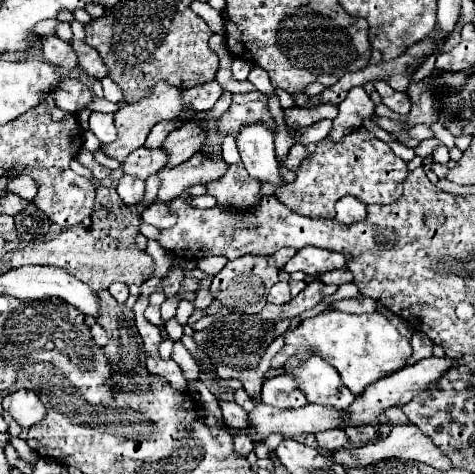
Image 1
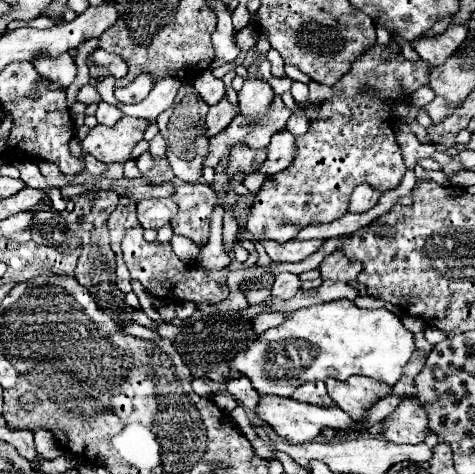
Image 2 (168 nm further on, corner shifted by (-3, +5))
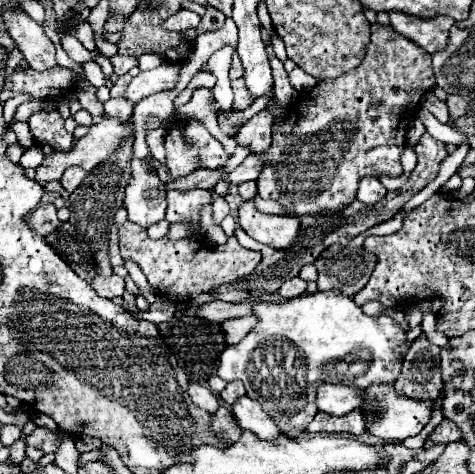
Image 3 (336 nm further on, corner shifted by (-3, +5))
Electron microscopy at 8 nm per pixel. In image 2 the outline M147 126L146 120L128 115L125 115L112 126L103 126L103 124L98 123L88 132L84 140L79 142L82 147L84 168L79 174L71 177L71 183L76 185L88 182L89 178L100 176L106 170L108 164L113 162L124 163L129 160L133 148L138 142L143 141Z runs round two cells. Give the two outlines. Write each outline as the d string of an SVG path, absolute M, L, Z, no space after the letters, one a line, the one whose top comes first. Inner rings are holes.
M125 115L112 126L97 124L82 140L83 155L91 155L104 164L124 163L138 142L143 141L148 124L141 118Z
M83 155L82 157L84 168L80 171L76 176L71 177L71 183L82 184L89 181L89 178L100 176L107 168L107 164L103 162L98 162L94 156L91 155Z

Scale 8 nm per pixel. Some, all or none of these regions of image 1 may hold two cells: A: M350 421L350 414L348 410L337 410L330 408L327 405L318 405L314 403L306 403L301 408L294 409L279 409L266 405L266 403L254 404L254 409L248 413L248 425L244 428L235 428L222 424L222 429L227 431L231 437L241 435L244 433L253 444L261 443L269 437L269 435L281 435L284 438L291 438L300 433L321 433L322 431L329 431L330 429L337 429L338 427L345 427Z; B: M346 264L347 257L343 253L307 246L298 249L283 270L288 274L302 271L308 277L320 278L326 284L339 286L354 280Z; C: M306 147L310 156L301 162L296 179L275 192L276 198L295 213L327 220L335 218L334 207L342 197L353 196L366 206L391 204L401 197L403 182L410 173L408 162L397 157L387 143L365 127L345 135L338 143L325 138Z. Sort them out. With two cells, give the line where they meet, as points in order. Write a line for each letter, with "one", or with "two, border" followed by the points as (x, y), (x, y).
A: one
B: two, border (345, 268), (328, 270), (320, 277)
C: one

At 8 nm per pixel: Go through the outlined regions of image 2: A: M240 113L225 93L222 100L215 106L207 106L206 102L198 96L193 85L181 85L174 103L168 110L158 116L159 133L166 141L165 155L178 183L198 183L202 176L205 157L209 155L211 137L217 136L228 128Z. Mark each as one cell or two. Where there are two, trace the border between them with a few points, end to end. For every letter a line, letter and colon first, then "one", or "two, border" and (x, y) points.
A: two, border (209, 107), (204, 119), (204, 132), (210, 137)

